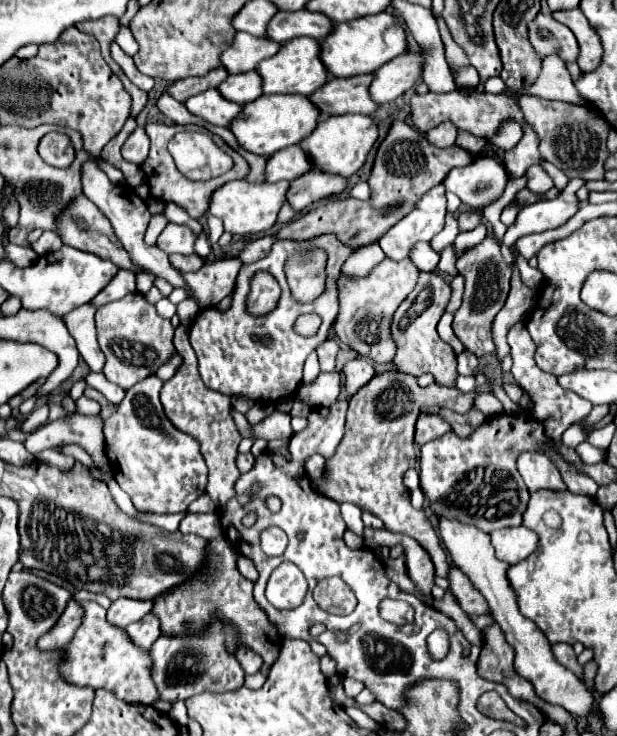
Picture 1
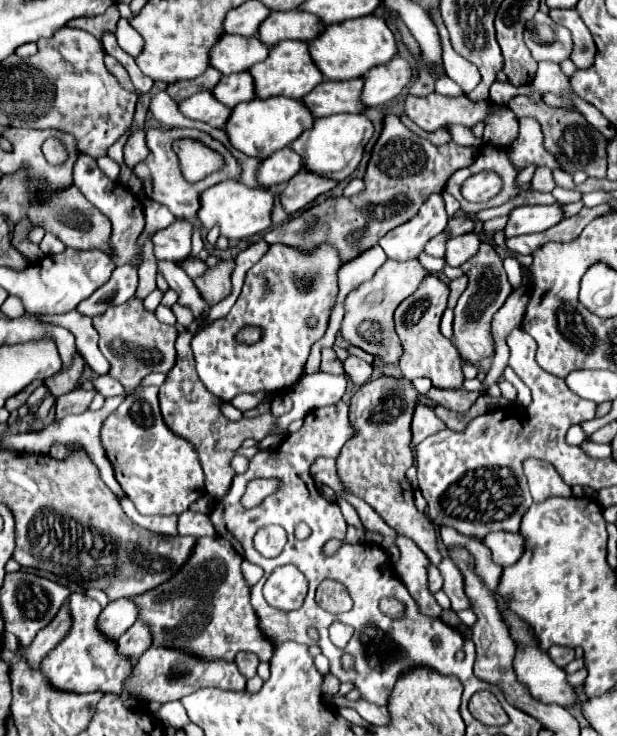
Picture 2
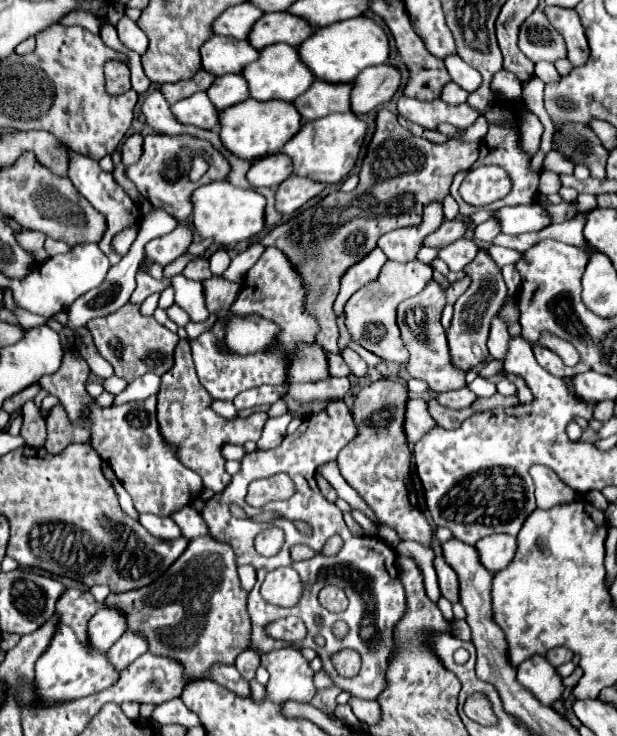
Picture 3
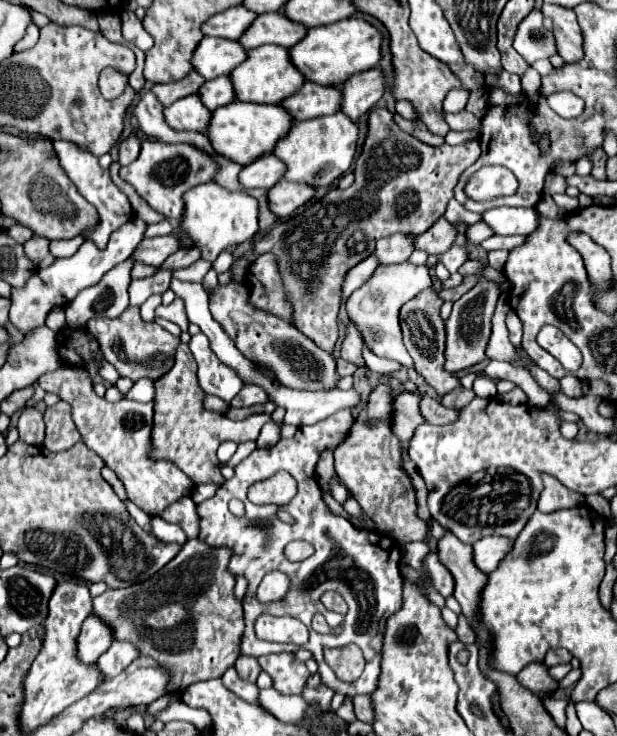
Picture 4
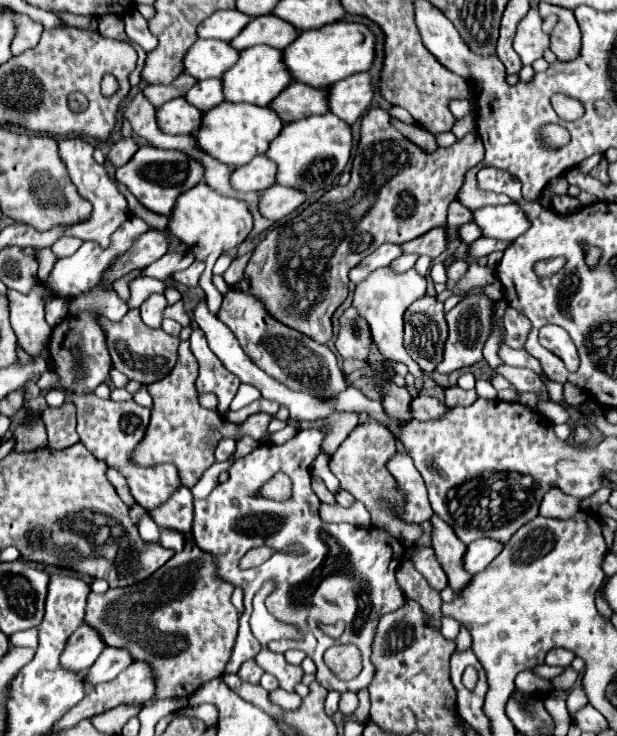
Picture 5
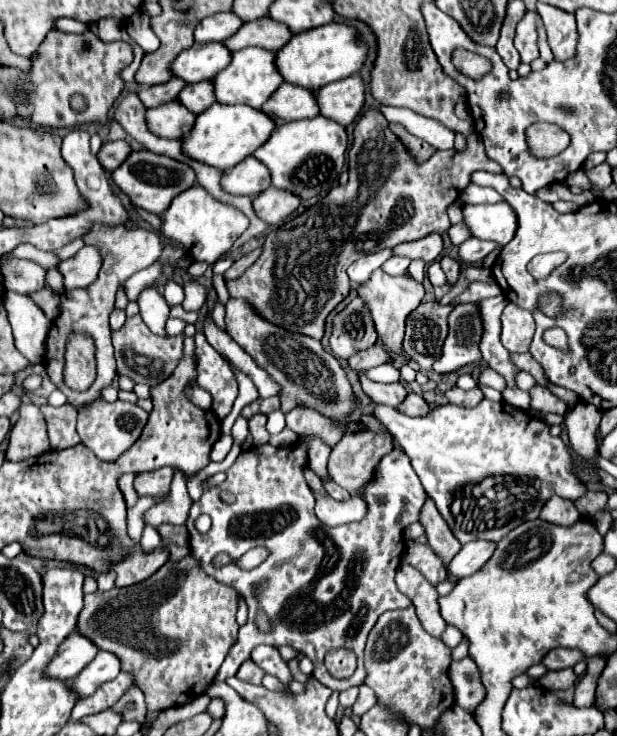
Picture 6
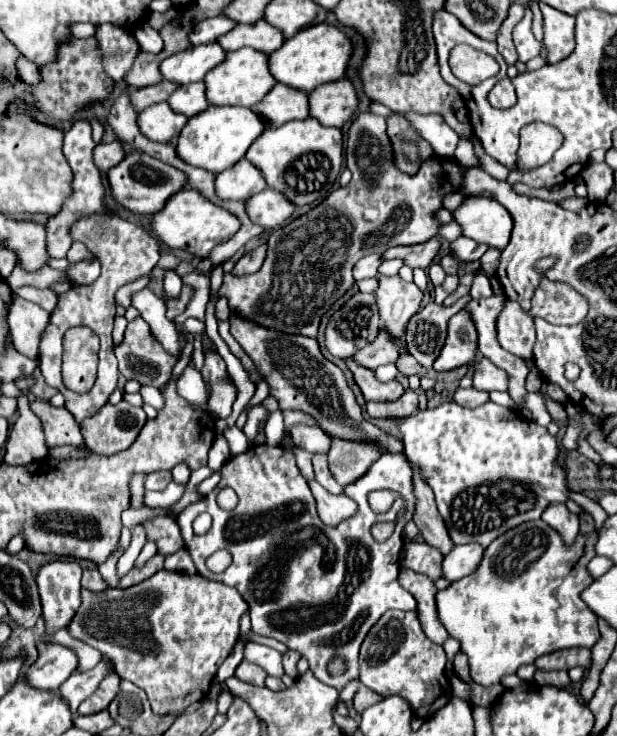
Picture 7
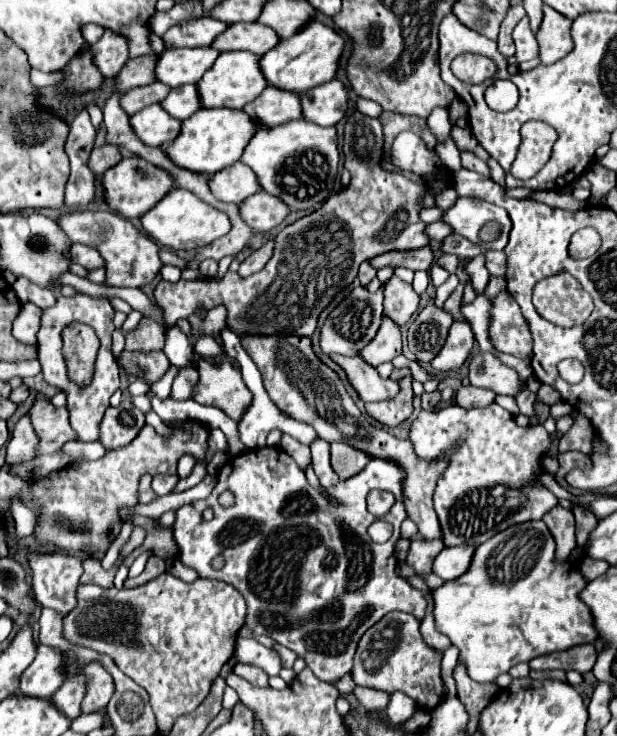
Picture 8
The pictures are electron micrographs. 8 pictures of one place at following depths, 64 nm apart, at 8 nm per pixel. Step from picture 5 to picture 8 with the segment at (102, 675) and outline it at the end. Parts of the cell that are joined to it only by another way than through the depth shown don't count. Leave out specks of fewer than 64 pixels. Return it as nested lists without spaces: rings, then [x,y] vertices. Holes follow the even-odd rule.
[[[76,676],[76,678],[72,678],[72,680],[66,680],[66,682],[58,688],[58,692],[50,696],[52,704],[54,704],[60,712],[64,712],[64,716],[66,716],[68,720],[74,720],[74,718],[78,718],[78,716],[82,714],[82,710],[80,710],[82,698],[84,698],[84,678],[82,678],[82,676]]]

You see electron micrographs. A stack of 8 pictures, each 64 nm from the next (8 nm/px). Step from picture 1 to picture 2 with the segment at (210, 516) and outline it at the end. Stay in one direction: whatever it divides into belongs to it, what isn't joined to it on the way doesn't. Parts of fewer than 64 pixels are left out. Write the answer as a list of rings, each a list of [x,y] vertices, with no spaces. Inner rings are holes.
[[[146,388],[134,396],[128,396],[114,412],[110,412],[102,424],[100,442],[116,472],[116,480],[140,514],[170,516],[182,512],[178,516],[180,536],[200,538],[216,534],[208,514],[188,510],[188,506],[206,492],[204,474],[190,442],[174,436],[166,428],[158,408],[158,388]]]

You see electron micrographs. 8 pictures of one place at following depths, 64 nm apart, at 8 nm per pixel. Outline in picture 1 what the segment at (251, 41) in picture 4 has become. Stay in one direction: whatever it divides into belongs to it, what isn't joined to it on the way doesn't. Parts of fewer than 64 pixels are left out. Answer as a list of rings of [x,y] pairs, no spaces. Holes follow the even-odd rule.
[[[308,10],[298,12],[278,12],[266,28],[266,38],[284,44],[298,36],[308,36],[314,40],[324,40],[332,28],[332,22],[324,14],[314,14]]]

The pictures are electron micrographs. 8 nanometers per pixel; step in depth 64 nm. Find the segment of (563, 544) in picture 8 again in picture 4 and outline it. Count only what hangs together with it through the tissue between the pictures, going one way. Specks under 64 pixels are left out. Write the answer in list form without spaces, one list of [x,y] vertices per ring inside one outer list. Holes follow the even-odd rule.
[[[544,476],[544,490],[538,500],[538,510],[544,514],[558,512],[558,510],[570,510],[584,504],[584,496],[576,492],[568,492],[558,480],[552,480],[552,476]]]

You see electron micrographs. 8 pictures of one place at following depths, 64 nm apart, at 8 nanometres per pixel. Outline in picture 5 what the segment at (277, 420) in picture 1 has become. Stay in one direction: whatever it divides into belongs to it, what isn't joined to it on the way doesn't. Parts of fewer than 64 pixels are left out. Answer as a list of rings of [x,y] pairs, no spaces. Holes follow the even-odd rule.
[[[184,340],[178,348],[176,368],[164,380],[148,386],[148,392],[154,400],[152,418],[142,442],[133,452],[134,460],[142,467],[172,462],[178,468],[182,484],[188,488],[192,488],[198,482],[198,478],[204,474],[204,470],[208,470],[214,464],[214,448],[220,442],[220,438],[252,436],[254,440],[262,440],[270,422],[270,414],[252,414],[244,424],[236,426],[228,422],[224,416],[220,416],[216,410],[202,408],[198,404],[198,392],[194,386],[196,376],[198,376],[196,358],[192,356],[190,342]]]

